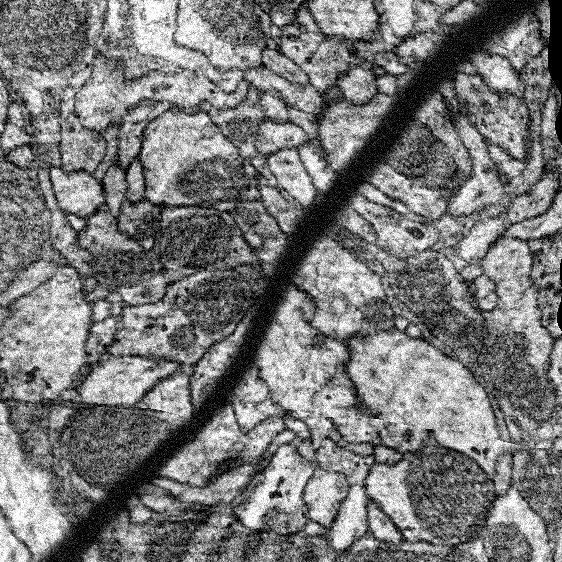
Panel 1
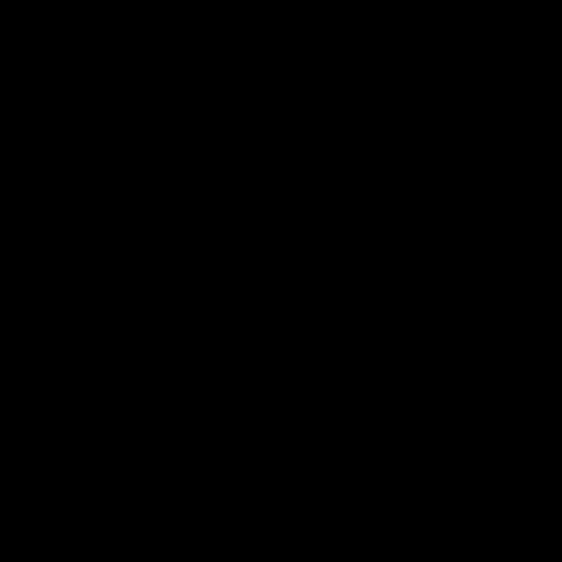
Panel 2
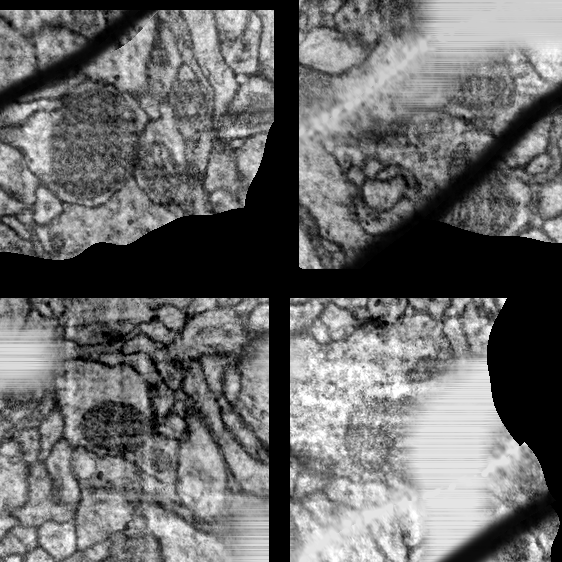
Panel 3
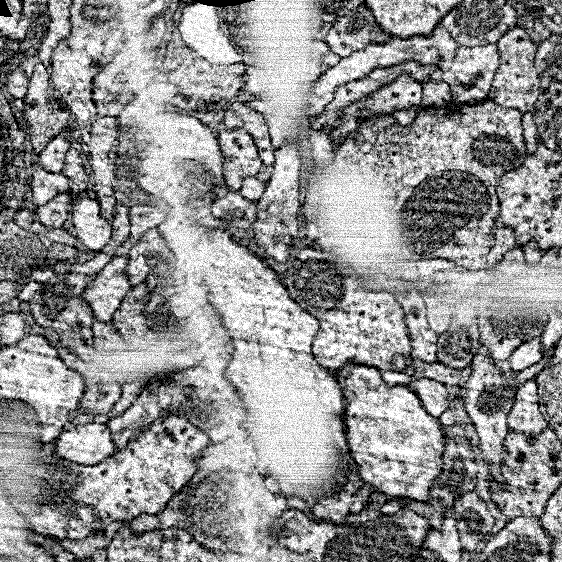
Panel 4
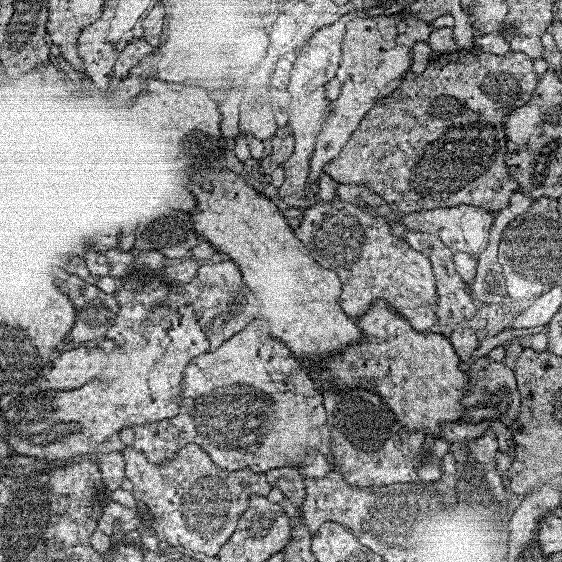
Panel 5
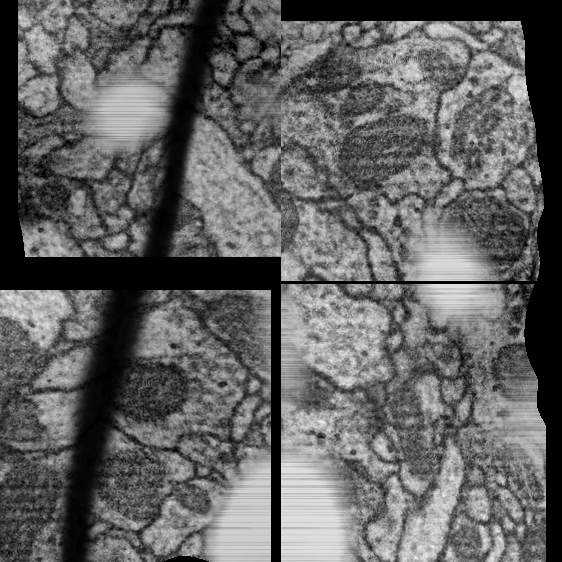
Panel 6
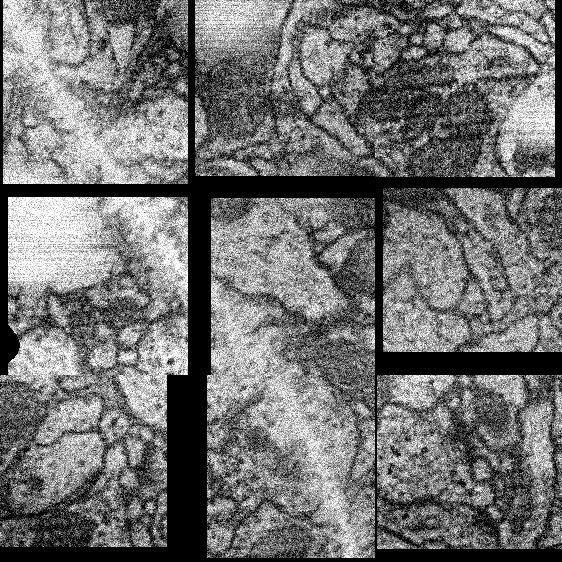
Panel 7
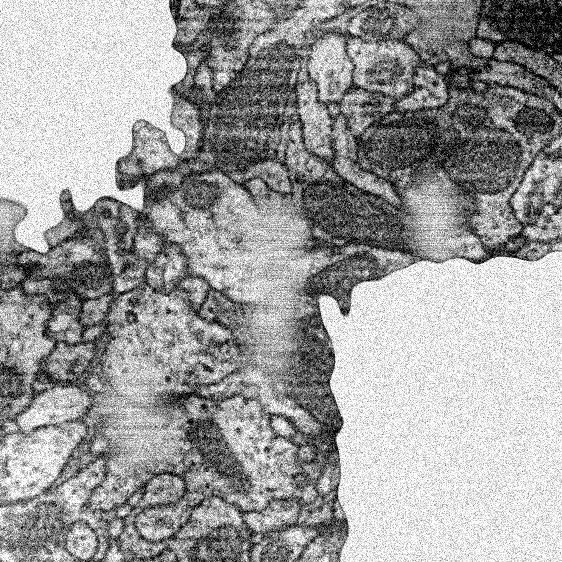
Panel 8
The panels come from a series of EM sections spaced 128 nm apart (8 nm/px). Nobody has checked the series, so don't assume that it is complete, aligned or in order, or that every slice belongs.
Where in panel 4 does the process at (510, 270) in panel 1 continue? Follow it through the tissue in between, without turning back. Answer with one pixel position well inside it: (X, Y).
(524, 417)

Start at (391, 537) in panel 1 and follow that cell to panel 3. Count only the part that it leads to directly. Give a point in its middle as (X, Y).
(49, 206)

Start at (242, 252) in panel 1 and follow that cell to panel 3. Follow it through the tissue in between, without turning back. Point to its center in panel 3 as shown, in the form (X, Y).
(109, 485)

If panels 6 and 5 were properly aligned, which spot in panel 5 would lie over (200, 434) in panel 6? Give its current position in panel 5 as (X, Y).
(274, 464)

